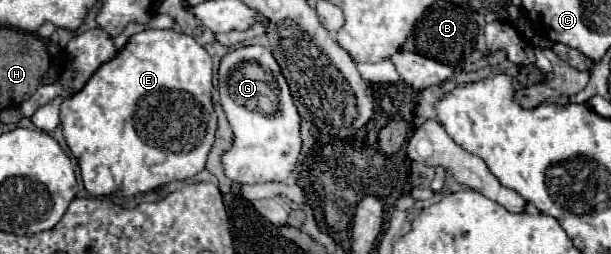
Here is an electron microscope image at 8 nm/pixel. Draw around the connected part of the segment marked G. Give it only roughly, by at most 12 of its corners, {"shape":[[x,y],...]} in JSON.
{"shape":[[227,53],[225,175],[285,181],[301,119],[273,53]]}

